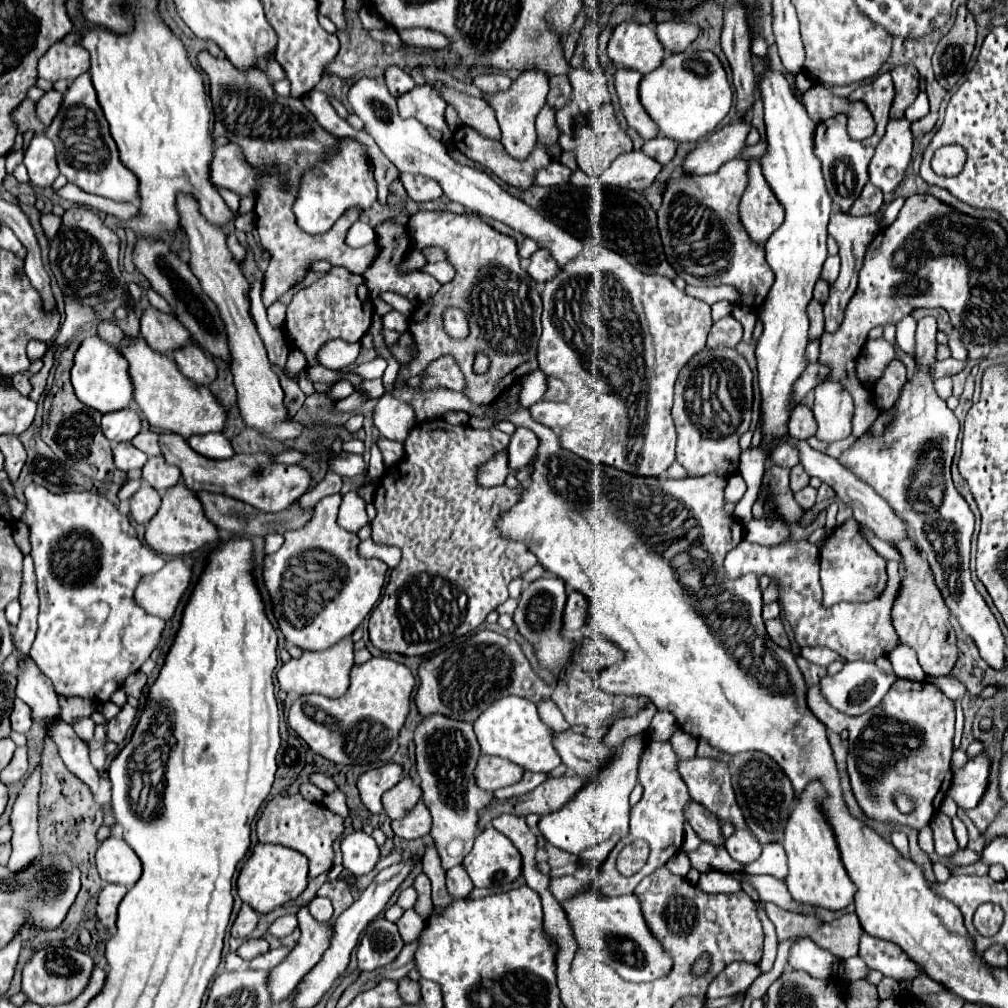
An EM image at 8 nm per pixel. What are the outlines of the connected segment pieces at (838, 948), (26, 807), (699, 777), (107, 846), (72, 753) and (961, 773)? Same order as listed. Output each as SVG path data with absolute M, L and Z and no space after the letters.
M765 904L765 912L769 916L769 920L775 924L777 930L777 938L779 940L787 940L787 938L809 938L813 940L819 948L829 950L831 954L835 954L839 960L847 960L851 956L857 956L857 936L861 936L861 924L857 914L843 914L841 918L833 920L833 922L823 922L815 916L797 916L791 912L785 912L781 908L777 908L775 904Z
M41 766L31 772L31 776L25 780L13 812L11 812L11 826L13 826L13 854L9 858L9 870L17 872L29 862L37 860L41 854L41 842L39 842L39 790L41 790Z
M695 754L689 760L677 760L677 770L679 770L683 782L687 784L693 800L697 800L709 812L713 812L721 822L731 822L737 828L745 828L745 818L737 806L735 792L731 786L731 774L729 774L729 768L725 762L721 762L717 758L705 758L705 756Z
M113 834L97 850L97 870L103 882L131 888L141 876L141 860L119 834Z
M59 720L57 726L53 724L53 732L49 732L49 736L59 746L59 754L63 758L65 766L69 768L69 772L73 772L81 782L85 782L91 788L91 792L97 792L99 772L93 768L93 764L89 760L87 744L63 720Z
M977 754L969 758L969 762L963 768L955 770L949 796L965 810L975 808L987 790L989 768L991 758L987 754Z

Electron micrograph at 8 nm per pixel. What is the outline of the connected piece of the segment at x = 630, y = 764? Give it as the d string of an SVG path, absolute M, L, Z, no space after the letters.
M643 734L625 740L615 760L607 764L599 776L591 778L587 786L581 792L577 792L577 796L567 806L543 816L539 822L539 830L545 836L545 840L555 848L575 854L583 868L599 868L609 856L609 852L615 848L615 844L627 834L631 808L629 794L637 784L637 764L645 746L647 742Z

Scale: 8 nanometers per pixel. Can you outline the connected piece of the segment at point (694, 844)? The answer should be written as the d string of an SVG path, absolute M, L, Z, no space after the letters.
M688 822L684 823L684 842L682 849L685 852L693 851L694 849L698 848L699 844L701 844L702 841L700 841L700 838L695 834L694 830L691 828L690 825L688 825Z

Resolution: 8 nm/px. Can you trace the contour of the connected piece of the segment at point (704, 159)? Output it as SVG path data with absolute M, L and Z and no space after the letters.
M737 120L727 124L723 130L713 132L707 140L699 142L695 150L687 154L681 164L681 172L687 176L705 176L721 168L721 164L737 158L745 148L745 138L751 124L747 120Z

